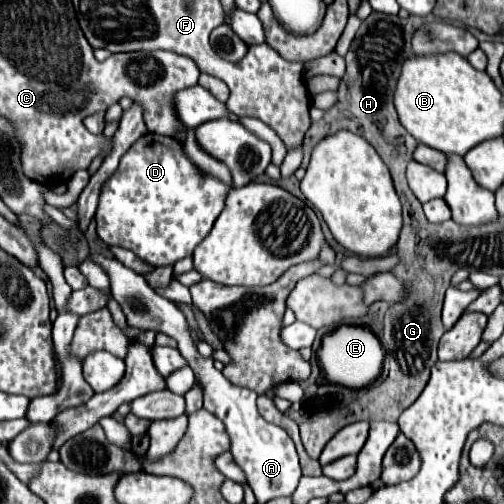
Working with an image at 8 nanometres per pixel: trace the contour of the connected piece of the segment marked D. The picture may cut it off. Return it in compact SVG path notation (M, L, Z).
M146 134L120 158L120 164L112 178L108 178L100 188L98 208L96 208L96 232L108 246L122 246L132 250L138 258L150 266L168 266L178 260L192 256L194 248L212 230L214 220L224 208L226 192L232 186L222 184L212 176L204 176L192 162L184 156L182 144L170 136Z

